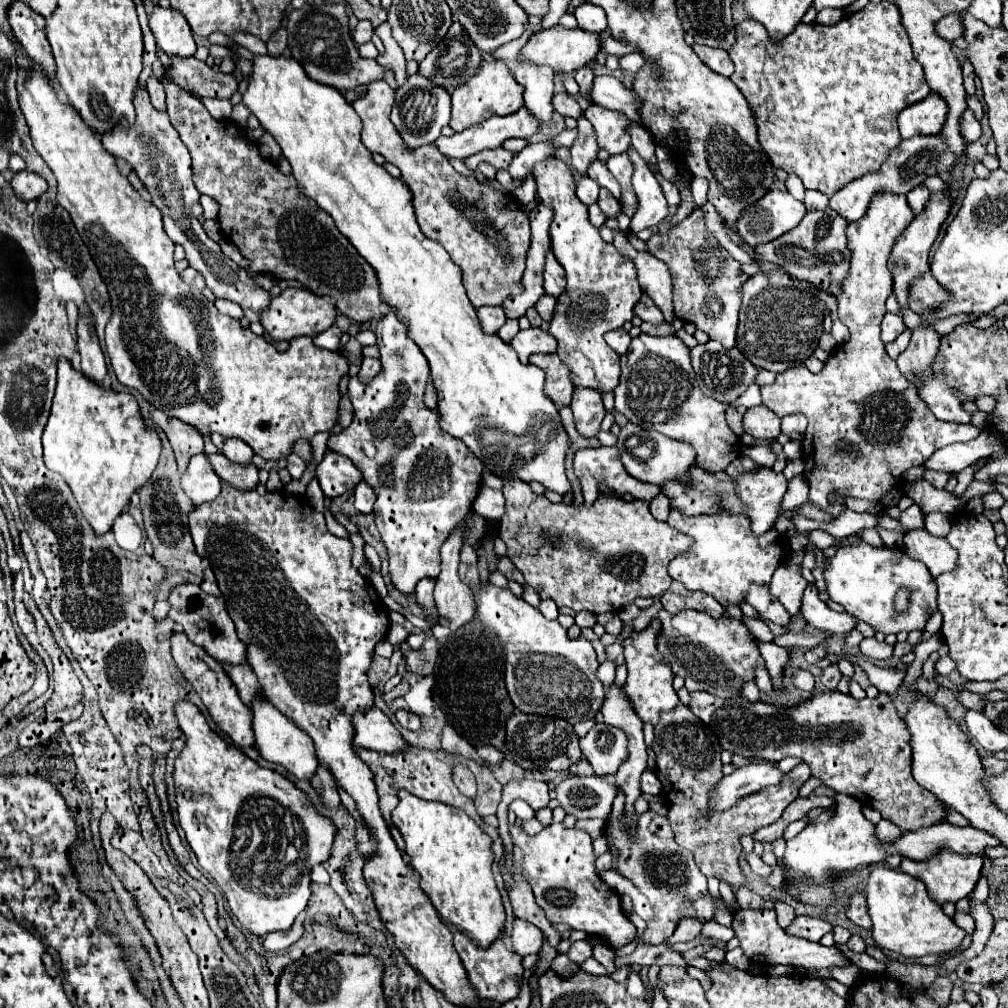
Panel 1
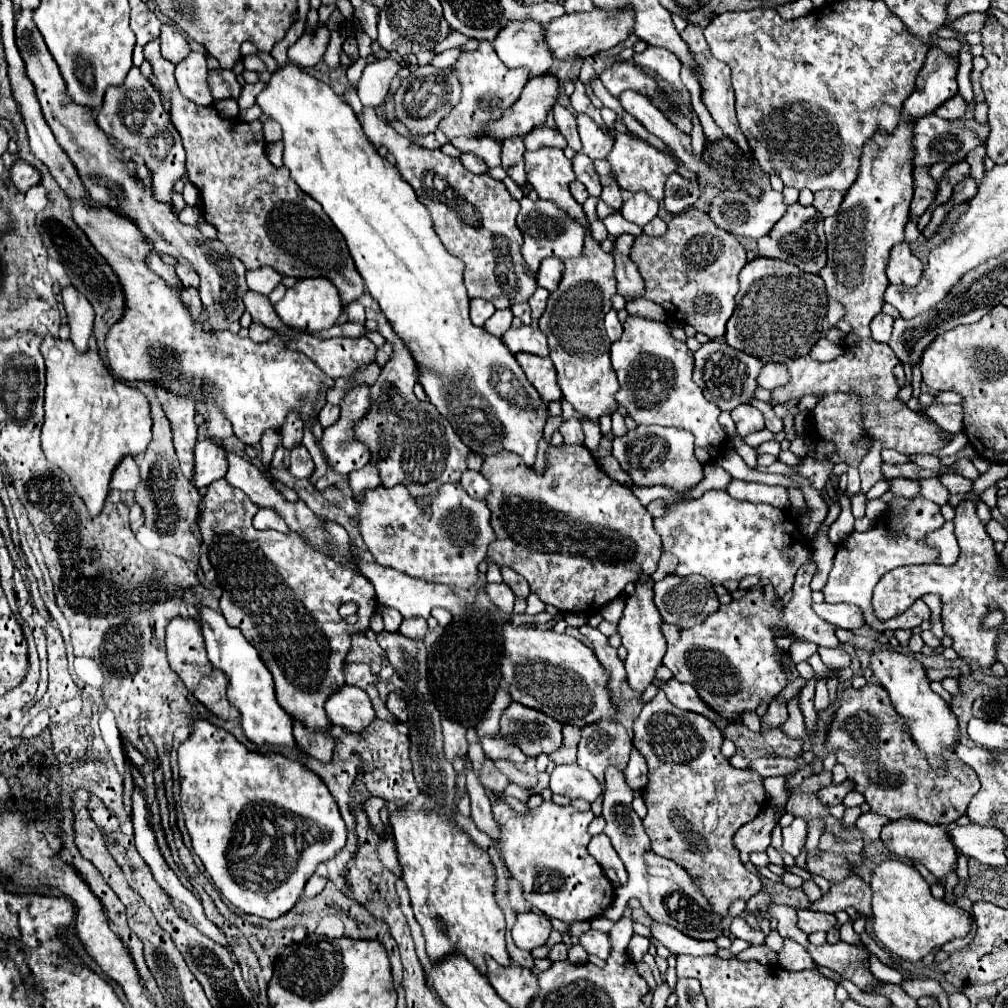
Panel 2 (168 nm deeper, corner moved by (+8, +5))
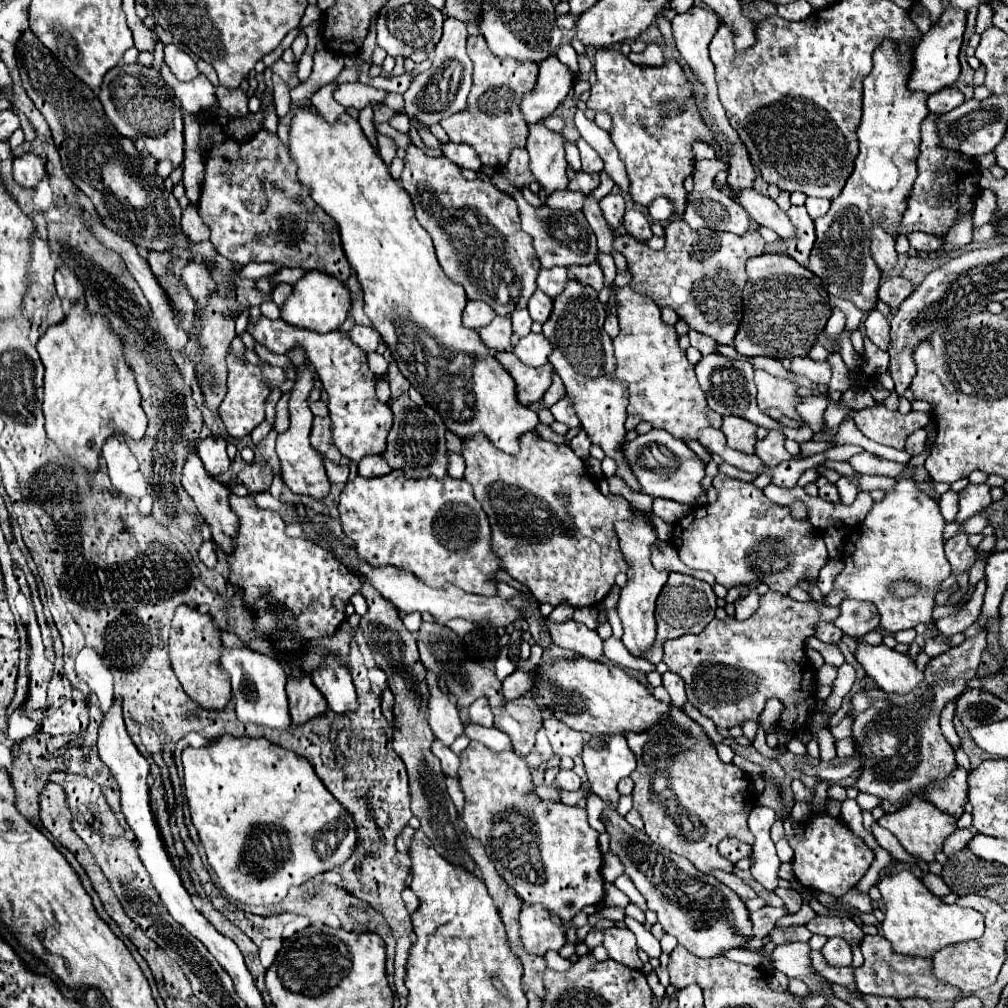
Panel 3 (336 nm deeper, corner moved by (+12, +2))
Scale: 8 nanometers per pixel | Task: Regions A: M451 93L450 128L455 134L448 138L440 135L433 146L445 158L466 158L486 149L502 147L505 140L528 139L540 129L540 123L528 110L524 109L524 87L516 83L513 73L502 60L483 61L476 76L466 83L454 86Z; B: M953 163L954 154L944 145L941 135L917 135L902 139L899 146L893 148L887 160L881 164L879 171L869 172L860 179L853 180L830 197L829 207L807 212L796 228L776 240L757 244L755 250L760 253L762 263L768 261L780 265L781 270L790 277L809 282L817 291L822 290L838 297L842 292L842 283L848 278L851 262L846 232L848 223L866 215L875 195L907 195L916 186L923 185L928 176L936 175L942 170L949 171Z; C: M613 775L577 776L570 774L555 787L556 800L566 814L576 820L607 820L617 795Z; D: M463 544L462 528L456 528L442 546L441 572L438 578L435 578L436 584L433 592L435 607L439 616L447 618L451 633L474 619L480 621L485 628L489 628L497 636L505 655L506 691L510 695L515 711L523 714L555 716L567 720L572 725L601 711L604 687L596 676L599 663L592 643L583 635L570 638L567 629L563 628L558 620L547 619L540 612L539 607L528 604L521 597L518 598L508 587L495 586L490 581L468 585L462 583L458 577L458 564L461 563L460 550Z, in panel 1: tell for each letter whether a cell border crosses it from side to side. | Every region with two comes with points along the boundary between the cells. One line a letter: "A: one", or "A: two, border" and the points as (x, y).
A: two, border (522, 107), (514, 113), (487, 117), (456, 133)
B: two, border (829, 207), (839, 213), (848, 222)
C: one
D: two, border (467, 585), (474, 604), (473, 618)

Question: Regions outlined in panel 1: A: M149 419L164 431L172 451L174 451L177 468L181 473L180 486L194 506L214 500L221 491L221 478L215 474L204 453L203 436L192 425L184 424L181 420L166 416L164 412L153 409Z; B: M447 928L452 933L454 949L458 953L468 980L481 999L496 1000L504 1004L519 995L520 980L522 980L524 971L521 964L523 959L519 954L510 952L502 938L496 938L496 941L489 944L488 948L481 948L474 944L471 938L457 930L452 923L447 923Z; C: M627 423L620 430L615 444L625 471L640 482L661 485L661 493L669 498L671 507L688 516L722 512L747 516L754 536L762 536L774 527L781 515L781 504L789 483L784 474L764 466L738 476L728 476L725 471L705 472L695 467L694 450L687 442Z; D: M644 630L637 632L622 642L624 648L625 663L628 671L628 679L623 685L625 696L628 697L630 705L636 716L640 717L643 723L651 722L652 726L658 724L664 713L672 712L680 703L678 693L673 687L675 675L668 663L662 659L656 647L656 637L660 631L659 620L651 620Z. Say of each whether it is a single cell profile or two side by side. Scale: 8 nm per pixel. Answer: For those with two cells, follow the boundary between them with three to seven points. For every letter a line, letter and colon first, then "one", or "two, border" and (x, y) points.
A: two, border (203, 453), (196, 453), (188, 461), (185, 470), (181, 473)
B: one
C: two, border (694, 467), (683, 476), (669, 479), (661, 485)
D: one

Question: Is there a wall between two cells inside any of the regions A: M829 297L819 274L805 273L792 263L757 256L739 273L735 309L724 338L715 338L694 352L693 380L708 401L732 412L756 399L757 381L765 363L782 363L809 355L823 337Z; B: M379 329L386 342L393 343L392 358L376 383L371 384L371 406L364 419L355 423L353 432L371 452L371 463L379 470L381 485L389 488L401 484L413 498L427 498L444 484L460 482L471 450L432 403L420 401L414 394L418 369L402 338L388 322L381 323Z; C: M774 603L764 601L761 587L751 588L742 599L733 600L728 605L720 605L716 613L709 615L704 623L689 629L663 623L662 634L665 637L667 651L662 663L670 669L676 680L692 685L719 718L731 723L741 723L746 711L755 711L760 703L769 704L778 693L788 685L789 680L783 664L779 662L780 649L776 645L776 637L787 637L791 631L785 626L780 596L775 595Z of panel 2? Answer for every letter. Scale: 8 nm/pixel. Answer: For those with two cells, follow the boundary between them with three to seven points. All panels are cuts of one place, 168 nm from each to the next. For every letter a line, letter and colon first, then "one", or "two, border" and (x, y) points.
A: two, border (724, 338), (729, 346), (751, 354), (764, 363)
B: one
C: one

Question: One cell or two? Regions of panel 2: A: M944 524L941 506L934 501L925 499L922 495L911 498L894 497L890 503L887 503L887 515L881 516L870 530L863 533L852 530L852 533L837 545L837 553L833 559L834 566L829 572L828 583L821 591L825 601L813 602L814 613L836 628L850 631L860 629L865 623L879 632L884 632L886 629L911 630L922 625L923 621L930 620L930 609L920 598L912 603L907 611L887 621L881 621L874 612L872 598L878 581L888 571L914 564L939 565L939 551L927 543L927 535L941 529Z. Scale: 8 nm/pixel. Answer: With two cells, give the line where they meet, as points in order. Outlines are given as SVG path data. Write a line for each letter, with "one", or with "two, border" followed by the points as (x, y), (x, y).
A: two, border (825, 601), (856, 604), (863, 612), (865, 622)

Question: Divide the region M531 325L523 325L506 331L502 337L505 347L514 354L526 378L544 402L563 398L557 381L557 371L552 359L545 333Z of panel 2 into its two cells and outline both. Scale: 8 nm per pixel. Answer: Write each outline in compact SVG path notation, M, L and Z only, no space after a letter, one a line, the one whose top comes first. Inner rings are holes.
M523 325L506 331L502 337L505 347L508 347L512 354L532 353L538 357L547 357L550 354L545 333L531 325Z
M521 352L514 354L514 358L544 402L559 401L563 398L556 368L549 356L538 357L532 353Z

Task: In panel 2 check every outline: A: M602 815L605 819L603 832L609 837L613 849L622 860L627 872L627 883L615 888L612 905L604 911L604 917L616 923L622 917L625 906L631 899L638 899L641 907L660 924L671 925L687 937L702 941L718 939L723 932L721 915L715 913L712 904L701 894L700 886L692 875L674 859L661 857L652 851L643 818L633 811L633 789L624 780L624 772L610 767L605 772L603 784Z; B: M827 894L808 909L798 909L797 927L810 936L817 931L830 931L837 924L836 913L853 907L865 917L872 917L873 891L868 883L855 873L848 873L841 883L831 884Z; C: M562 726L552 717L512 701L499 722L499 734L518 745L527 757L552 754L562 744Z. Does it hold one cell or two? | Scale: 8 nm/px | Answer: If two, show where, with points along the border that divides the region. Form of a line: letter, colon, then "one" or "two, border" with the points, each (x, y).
A: one
B: two, border (809, 909), (822, 912), (834, 914)
C: one

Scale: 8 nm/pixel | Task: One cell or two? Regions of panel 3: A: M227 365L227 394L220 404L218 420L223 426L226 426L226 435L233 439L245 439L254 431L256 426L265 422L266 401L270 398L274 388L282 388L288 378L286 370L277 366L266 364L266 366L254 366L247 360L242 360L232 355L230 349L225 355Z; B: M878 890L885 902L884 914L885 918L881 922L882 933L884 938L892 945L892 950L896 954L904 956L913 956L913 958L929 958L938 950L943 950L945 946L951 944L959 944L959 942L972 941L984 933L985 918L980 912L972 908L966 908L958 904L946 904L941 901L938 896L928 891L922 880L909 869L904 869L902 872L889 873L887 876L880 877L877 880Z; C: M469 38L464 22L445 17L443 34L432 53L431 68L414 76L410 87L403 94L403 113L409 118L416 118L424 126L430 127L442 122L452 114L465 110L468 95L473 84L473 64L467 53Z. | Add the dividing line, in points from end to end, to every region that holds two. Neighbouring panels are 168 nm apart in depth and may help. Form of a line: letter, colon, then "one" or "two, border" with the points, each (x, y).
A: one
B: one
C: one

